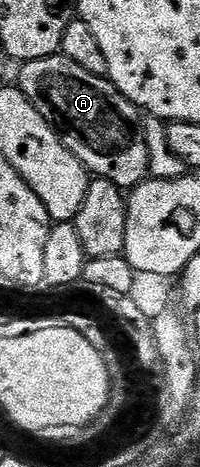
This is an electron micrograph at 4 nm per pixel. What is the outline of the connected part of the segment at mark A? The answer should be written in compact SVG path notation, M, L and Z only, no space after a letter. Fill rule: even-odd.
M63 55L26 61L19 69L20 92L24 93L28 102L48 120L48 124L60 136L61 143L84 164L89 174L113 181L119 189L125 191L131 191L144 182L149 171L142 111L134 102L126 99L126 95L122 95L107 77L90 75L90 71L78 67L74 59Z

